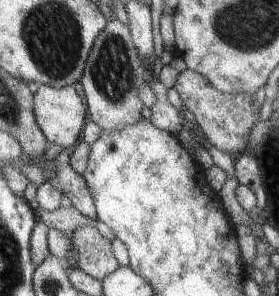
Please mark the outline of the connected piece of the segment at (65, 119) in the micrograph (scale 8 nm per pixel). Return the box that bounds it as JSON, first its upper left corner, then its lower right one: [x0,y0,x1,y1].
[33,84,88,148]

